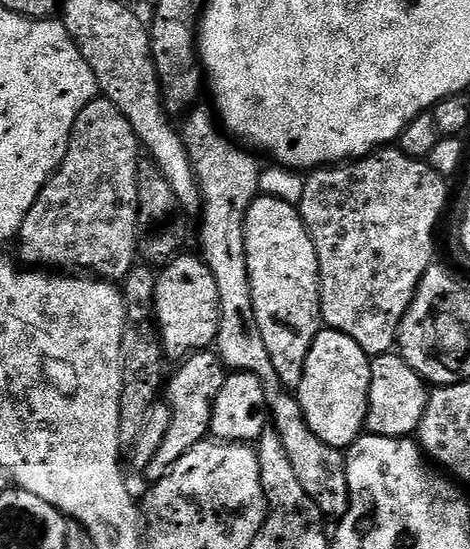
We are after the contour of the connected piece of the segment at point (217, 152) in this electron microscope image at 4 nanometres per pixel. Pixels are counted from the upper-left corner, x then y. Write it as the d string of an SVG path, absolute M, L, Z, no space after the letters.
M202 105L195 106L181 123L180 130L188 149L188 161L192 161L194 176L198 179L198 188L202 194L200 257L208 265L208 269L212 269L216 286L220 288L222 316L216 340L216 354L231 372L247 371L260 377L268 397L272 425L280 433L284 449L288 449L288 458L292 460L296 477L300 477L300 485L304 485L304 493L308 493L308 497L350 495L345 454L320 441L320 437L312 433L312 429L306 424L297 394L293 390L286 391L277 369L274 368L275 356L264 345L264 337L260 337L260 325L256 325L246 260L246 211L260 194L258 182L262 179L262 171L258 168L257 161L249 155L251 152L223 130L213 110L205 111Z

